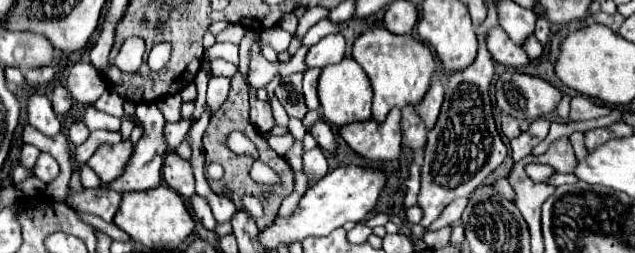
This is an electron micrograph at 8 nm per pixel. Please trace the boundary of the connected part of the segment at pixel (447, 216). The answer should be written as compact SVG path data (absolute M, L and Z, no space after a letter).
M457 198L457 200L453 200L453 202L443 210L443 214L441 214L426 230L439 230L443 228L443 226L449 226L451 222L459 220L461 214L463 214L463 210L465 210L465 206L467 206L467 202L469 202L469 198Z

